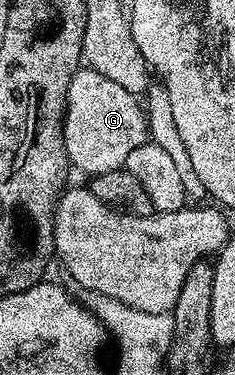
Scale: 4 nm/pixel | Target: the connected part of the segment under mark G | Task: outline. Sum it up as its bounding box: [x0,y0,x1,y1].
[63,68,148,176]

